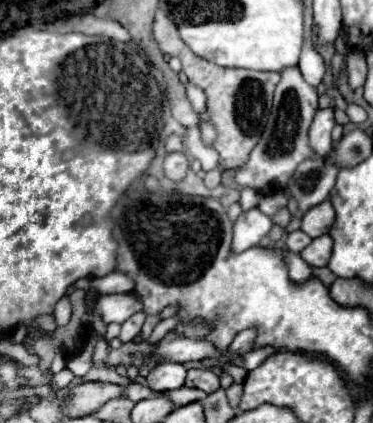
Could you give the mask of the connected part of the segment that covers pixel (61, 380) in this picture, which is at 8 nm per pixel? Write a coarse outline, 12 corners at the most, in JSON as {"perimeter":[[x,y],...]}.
{"perimeter":[[64,367],[54,375],[54,387],[64,389],[72,381],[72,371]]}

